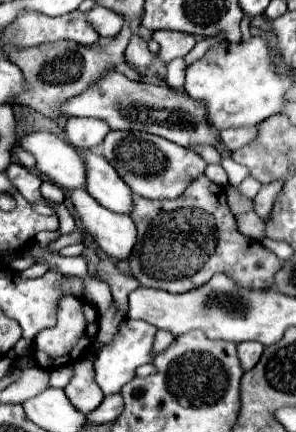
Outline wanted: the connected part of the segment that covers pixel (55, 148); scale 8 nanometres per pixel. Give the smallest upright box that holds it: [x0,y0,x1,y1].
[18,132,84,190]

